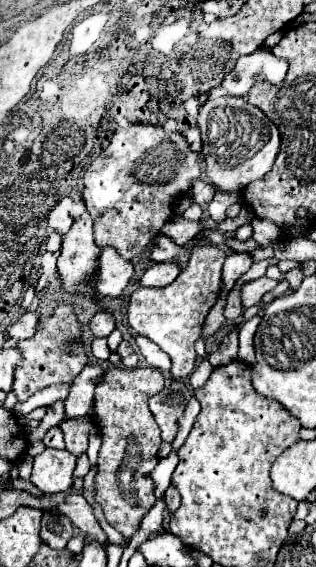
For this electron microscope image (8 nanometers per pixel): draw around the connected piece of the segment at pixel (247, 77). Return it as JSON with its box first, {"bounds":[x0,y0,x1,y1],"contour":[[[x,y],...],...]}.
{"bounds":[222,46,288,96],"contour":[[[262,46],[254,50],[252,54],[240,56],[234,64],[234,68],[224,76],[222,88],[228,96],[248,96],[256,80],[264,80],[268,84],[280,84],[284,82],[288,72],[288,62],[284,58],[278,58],[272,54],[270,48]]]}

